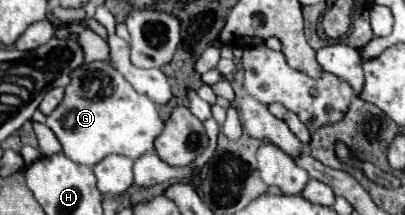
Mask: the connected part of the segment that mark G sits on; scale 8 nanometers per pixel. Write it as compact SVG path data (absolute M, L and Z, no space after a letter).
M91 61L91 63L81 65L81 69L73 71L71 83L65 87L65 99L47 117L47 127L55 133L55 137L59 139L59 143L63 147L63 153L71 161L93 167L93 165L97 165L97 161L101 161L113 153L121 153L131 159L137 159L137 157L153 151L153 141L163 131L163 121L159 119L159 111L153 105L153 101L149 101L147 97L141 97L113 65L103 63L103 61Z

